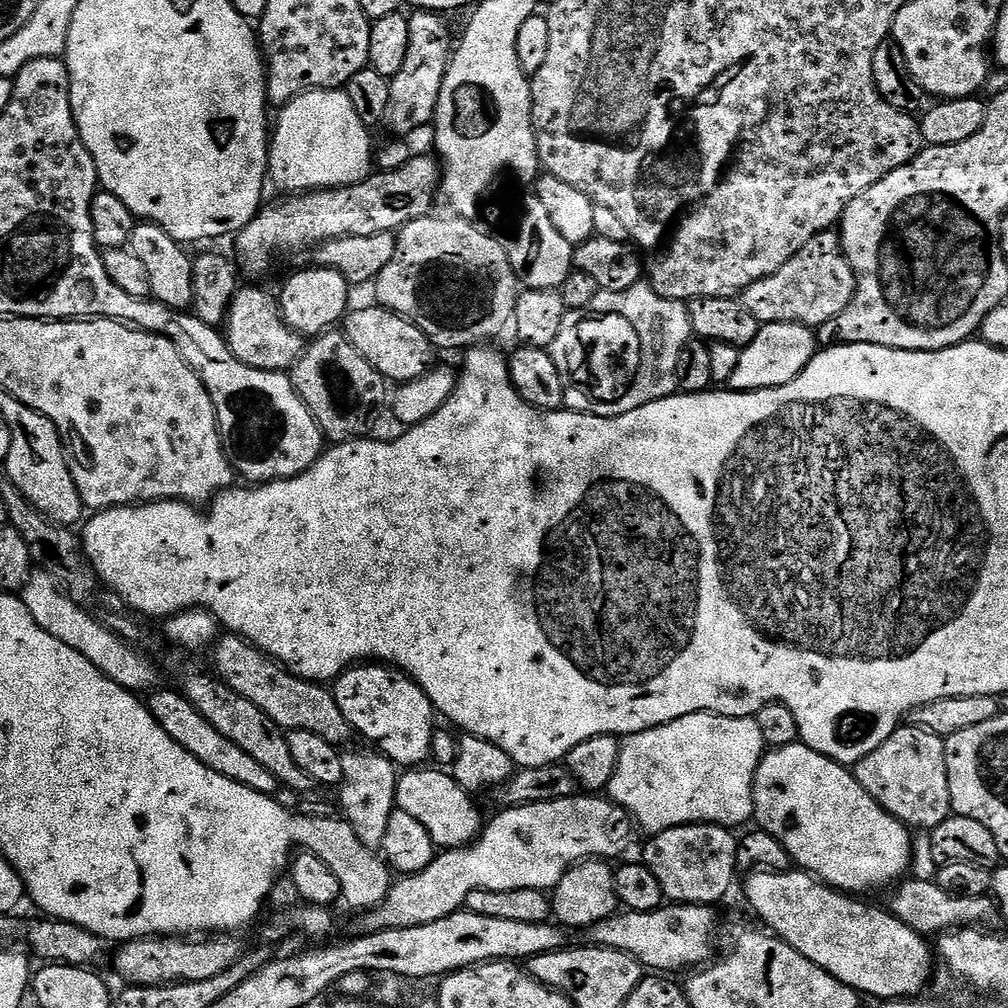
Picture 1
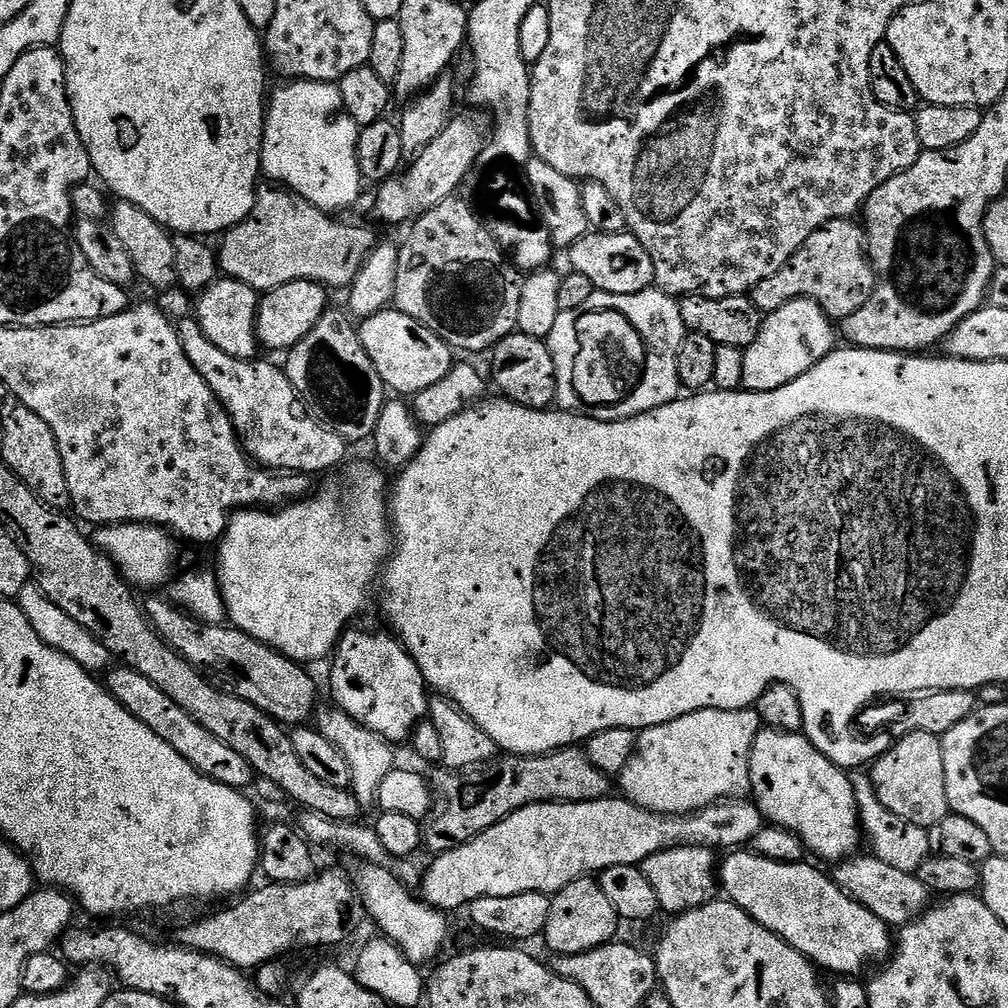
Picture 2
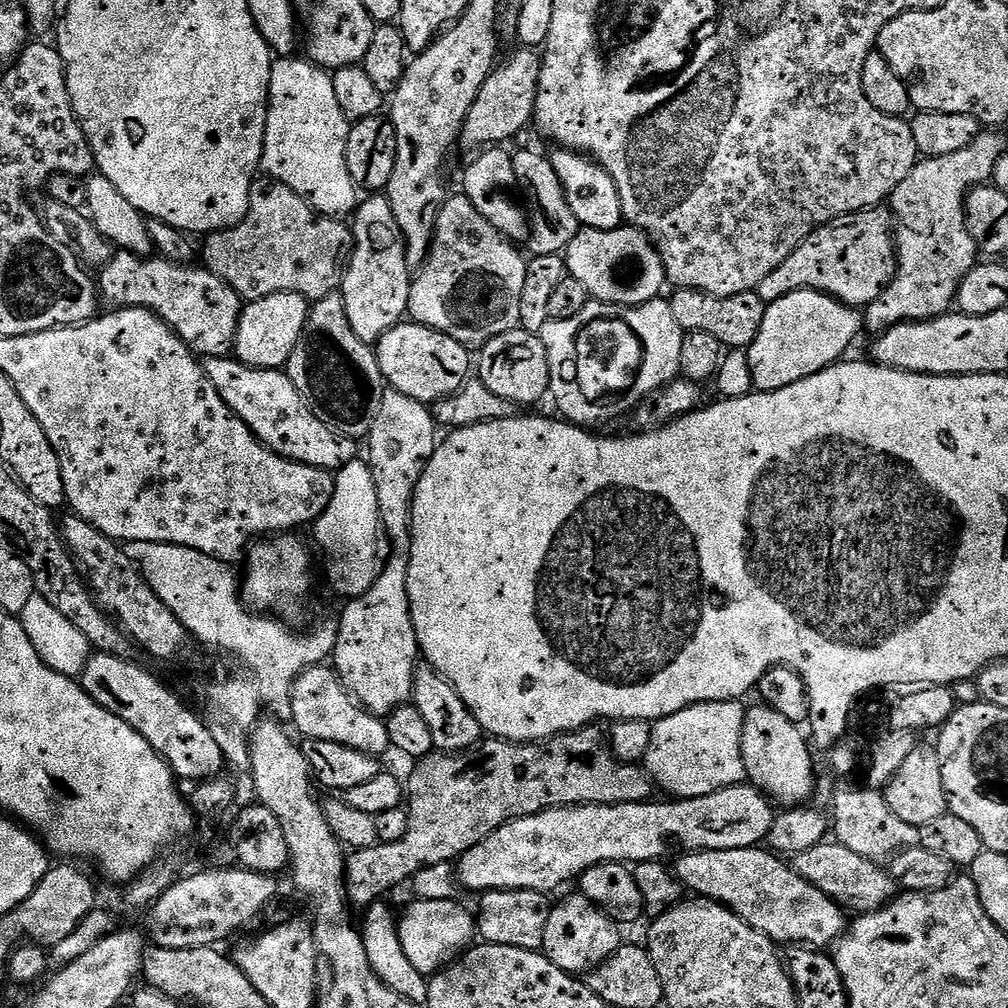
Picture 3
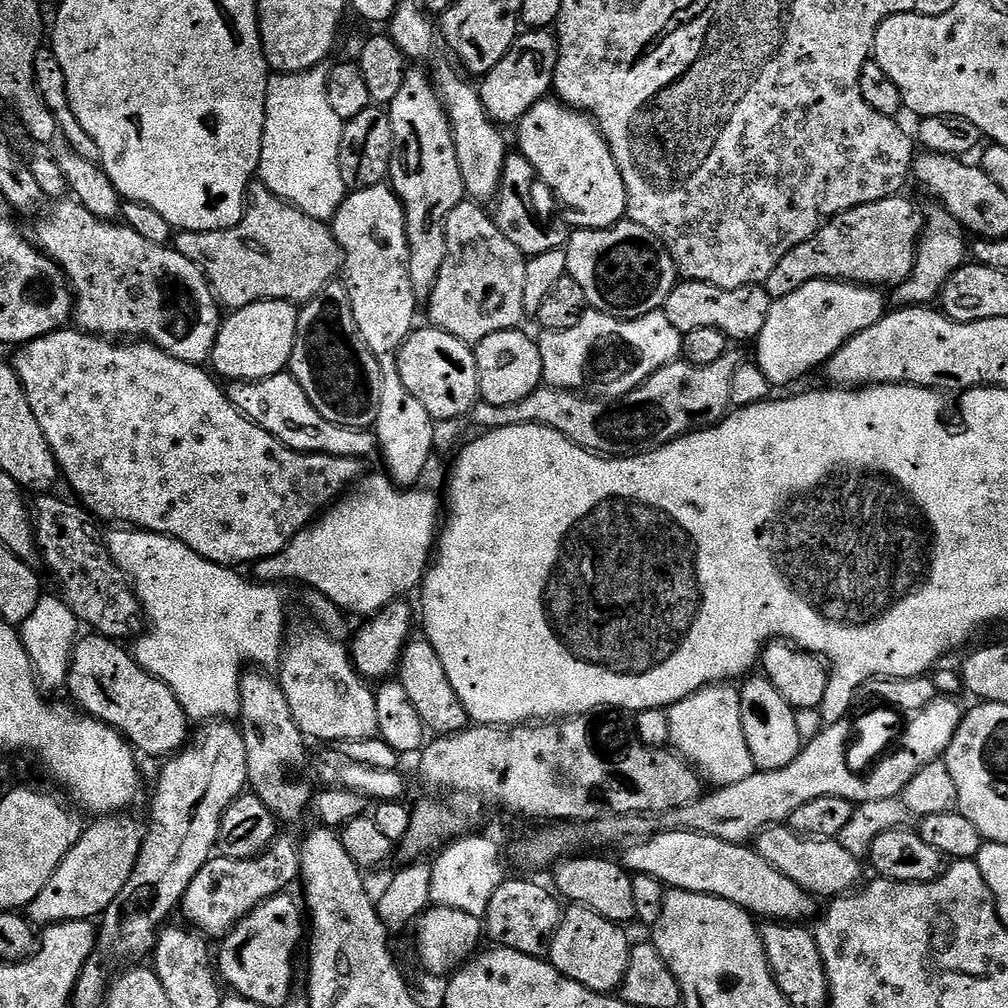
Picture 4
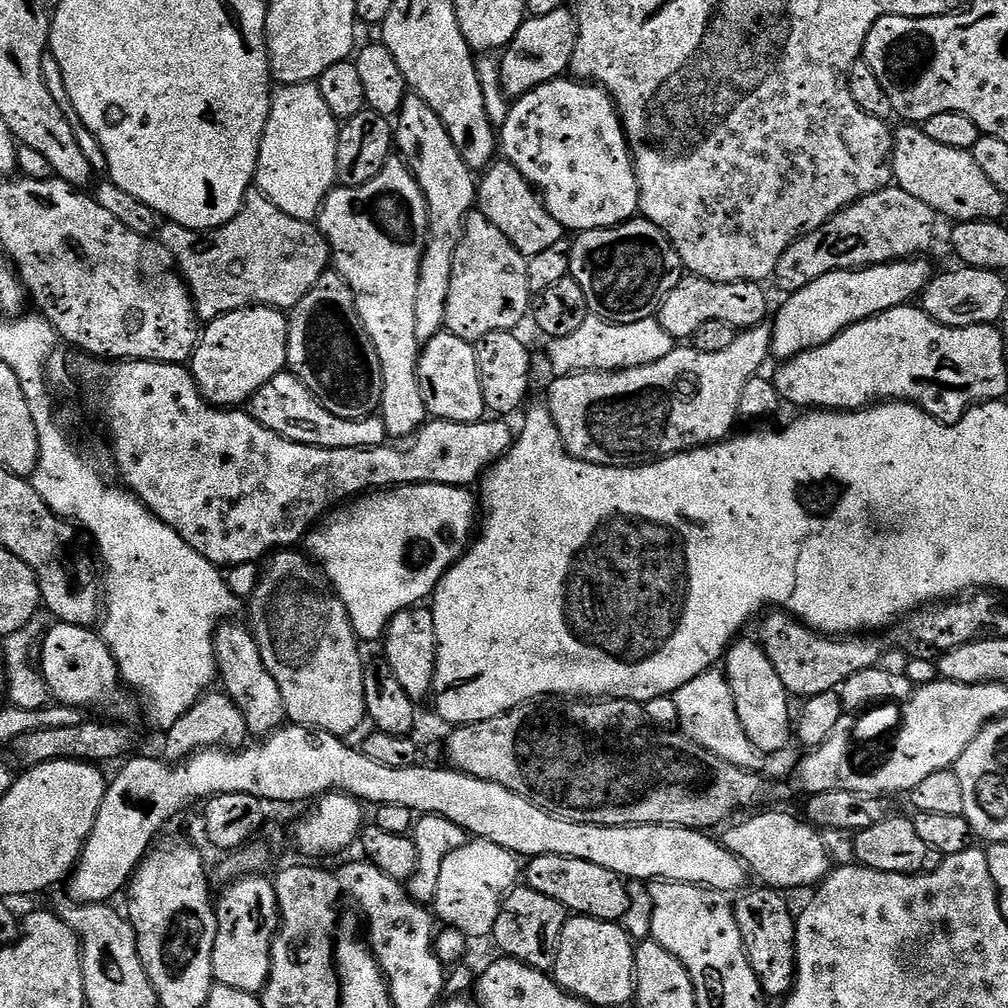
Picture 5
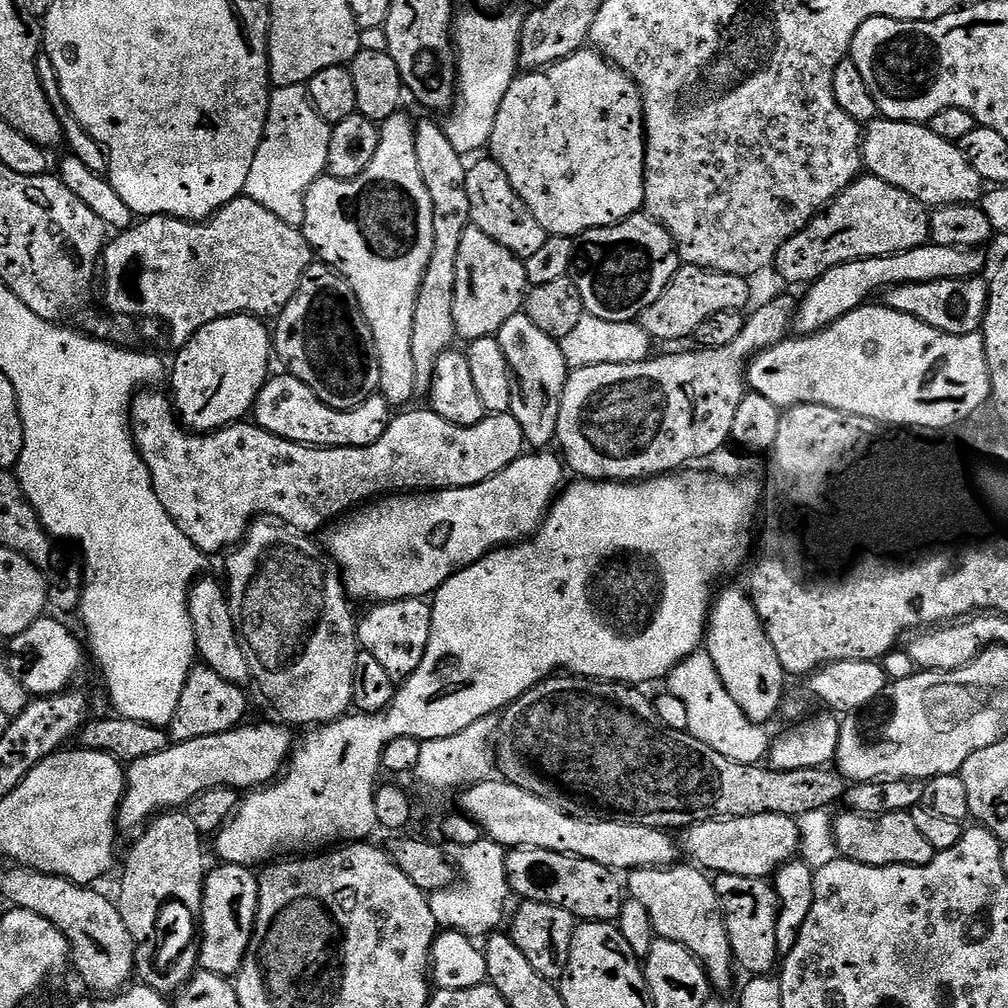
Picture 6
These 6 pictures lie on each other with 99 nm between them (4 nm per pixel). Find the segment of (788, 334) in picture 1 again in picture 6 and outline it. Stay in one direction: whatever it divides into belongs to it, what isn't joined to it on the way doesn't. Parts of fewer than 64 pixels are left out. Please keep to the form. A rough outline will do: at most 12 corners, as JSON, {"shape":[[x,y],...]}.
{"shape":[[931,242],[846,262],[799,301],[820,332],[898,284],[970,280],[985,253]]}

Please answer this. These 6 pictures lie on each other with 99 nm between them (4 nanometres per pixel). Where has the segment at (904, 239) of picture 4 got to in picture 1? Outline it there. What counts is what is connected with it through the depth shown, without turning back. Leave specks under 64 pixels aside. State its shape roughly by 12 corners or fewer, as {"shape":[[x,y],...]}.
{"shape":[[839,231],[819,232],[742,294],[765,324],[820,330],[856,275]]}

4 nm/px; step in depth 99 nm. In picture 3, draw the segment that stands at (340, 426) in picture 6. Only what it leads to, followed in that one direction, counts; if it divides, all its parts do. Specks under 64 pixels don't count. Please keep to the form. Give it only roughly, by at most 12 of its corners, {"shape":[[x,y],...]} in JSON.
{"shape":[[210,356],[204,372],[267,448],[333,474],[357,441],[287,371]]}

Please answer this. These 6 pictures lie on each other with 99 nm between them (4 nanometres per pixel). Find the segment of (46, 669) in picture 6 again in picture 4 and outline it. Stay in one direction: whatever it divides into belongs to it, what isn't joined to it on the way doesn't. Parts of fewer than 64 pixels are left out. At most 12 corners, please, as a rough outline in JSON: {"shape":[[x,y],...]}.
{"shape":[[77,639],[67,691],[137,753],[190,740],[174,690],[123,643]]}

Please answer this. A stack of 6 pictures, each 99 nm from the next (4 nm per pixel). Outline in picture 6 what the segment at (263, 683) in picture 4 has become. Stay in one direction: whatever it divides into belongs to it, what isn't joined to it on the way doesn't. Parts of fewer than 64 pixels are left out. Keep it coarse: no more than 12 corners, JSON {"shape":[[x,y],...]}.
{"shape":[[223,583],[188,591],[203,667],[226,682],[252,680],[248,652]]}

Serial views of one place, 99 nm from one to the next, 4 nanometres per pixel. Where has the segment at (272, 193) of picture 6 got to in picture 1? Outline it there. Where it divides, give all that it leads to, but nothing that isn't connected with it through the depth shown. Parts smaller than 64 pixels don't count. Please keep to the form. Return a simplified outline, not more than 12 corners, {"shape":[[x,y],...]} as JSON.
{"shape":[[347,91],[279,109],[268,180],[284,194],[345,188],[374,164]]}

